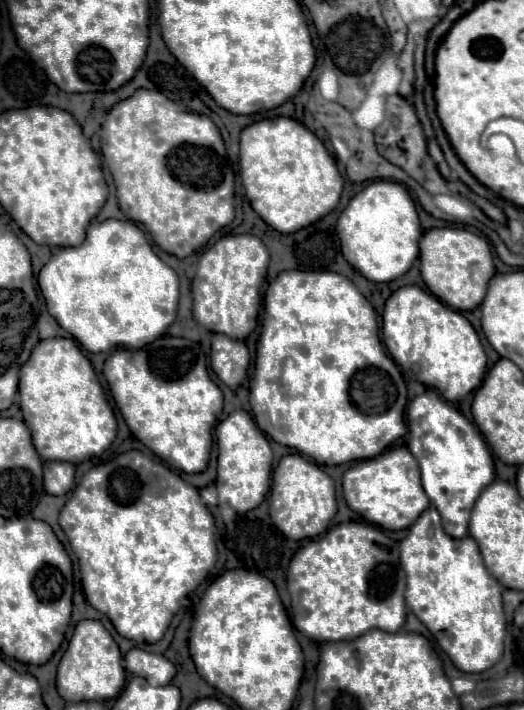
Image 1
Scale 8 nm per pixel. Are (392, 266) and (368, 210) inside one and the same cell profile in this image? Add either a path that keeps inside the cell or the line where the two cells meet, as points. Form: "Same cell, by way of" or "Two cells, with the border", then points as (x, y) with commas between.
Same cell, by way of (387, 240)

